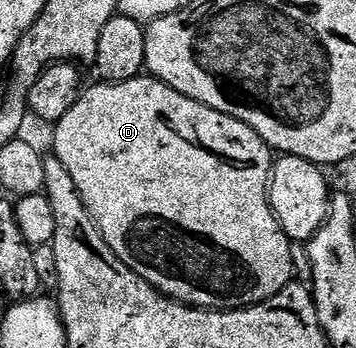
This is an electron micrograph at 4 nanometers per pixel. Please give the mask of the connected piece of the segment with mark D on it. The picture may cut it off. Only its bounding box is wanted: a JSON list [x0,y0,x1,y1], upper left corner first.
[52,77,295,311]

